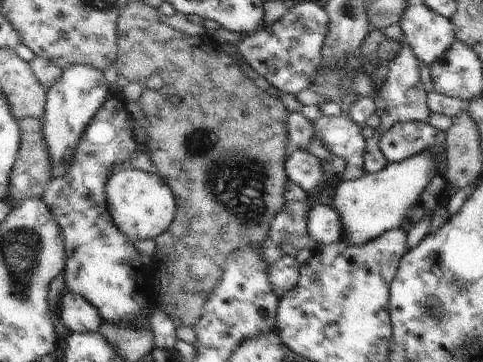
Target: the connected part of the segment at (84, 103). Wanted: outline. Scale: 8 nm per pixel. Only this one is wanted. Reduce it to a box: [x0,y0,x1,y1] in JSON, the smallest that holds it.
[42,63,109,179]

